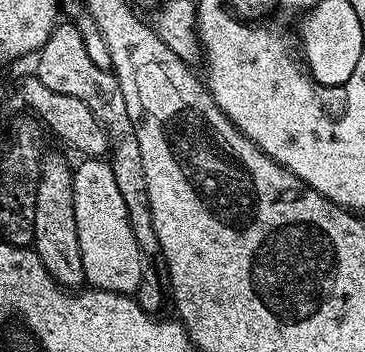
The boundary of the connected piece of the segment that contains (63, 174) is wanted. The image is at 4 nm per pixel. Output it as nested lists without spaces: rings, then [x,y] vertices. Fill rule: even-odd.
[[[63,157],[42,158],[42,173],[36,183],[36,217],[33,219],[36,255],[45,263],[45,271],[68,291],[84,288],[87,276],[81,263],[81,239],[77,239],[77,211],[73,211],[73,169]]]

